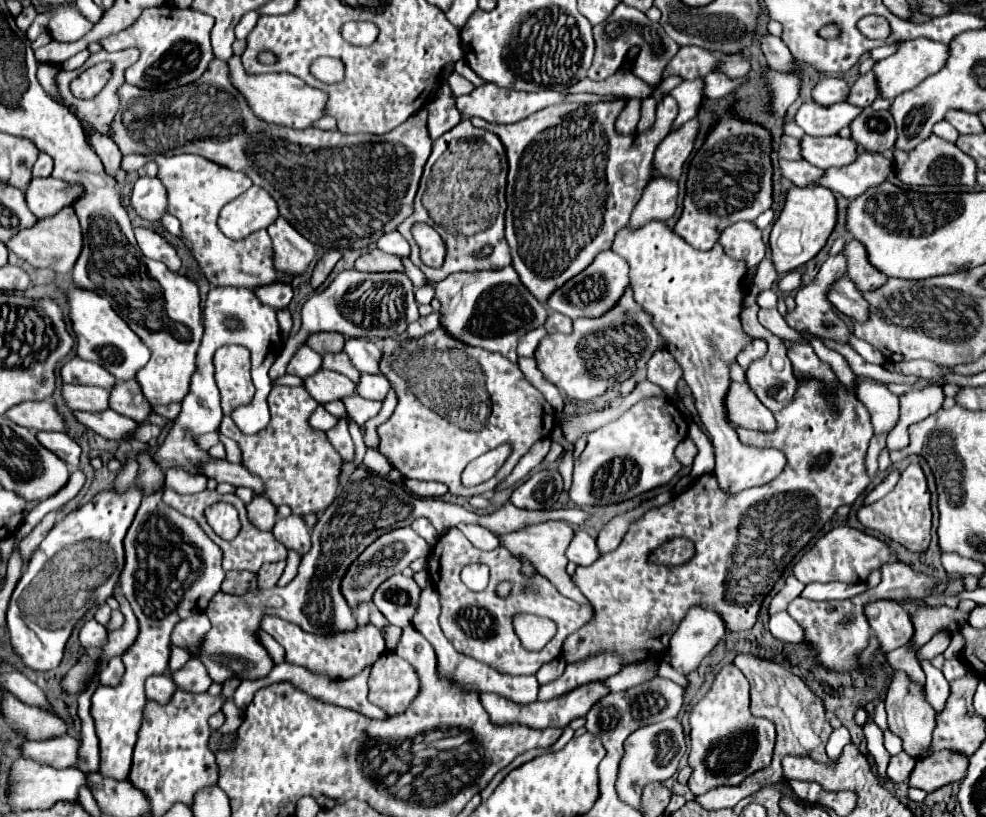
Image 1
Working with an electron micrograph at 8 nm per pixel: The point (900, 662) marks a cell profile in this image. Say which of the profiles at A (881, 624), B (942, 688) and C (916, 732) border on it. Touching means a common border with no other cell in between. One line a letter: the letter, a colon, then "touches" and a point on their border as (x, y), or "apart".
A: touches (898, 648)
B: touches (922, 670)
C: touches (908, 675)

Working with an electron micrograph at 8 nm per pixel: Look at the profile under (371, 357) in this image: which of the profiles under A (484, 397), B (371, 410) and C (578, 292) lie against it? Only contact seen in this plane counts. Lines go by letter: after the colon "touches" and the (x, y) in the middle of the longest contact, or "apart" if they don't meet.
A: touches (379, 363)
B: apart
C: apart

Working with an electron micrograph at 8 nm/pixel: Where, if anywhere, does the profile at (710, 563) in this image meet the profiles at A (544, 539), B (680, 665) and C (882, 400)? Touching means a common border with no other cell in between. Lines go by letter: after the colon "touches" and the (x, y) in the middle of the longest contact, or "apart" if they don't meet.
A: touches (579, 589)
B: touches (689, 611)
C: touches (867, 412)

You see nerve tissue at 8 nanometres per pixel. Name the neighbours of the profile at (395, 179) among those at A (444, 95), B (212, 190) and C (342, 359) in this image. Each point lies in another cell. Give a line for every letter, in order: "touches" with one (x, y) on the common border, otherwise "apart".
A: touches (429, 134)
B: touches (209, 160)
C: apart

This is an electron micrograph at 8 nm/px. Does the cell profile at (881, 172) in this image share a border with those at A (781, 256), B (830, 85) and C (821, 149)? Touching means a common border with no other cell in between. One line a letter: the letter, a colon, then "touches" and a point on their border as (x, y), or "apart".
A: touches (826, 187)
B: apart
C: touches (846, 164)

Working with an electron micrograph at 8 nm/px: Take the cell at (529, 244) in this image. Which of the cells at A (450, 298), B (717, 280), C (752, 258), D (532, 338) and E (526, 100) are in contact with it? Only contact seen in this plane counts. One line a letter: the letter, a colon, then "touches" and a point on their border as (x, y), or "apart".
A: touches (526, 286)
B: touches (616, 236)
C: apart
D: apart
E: touches (518, 120)

